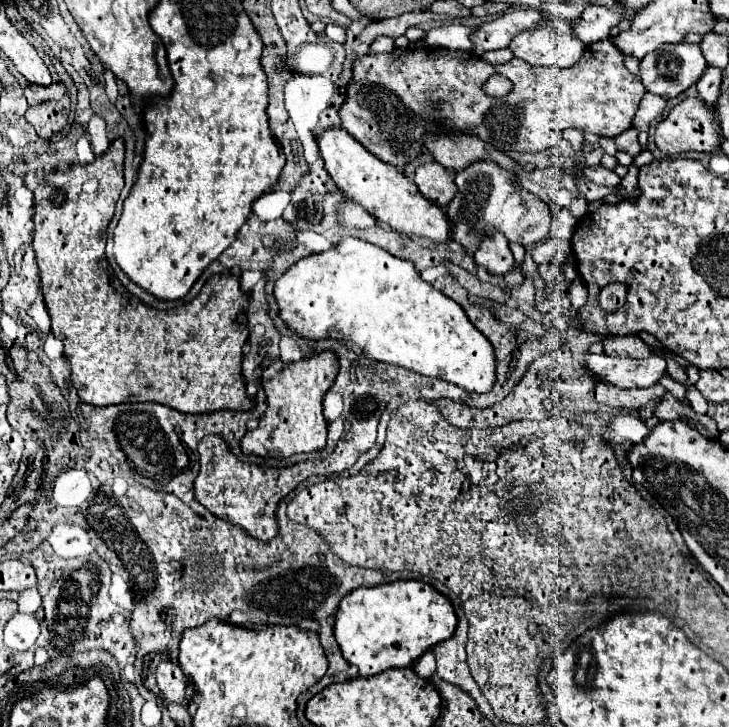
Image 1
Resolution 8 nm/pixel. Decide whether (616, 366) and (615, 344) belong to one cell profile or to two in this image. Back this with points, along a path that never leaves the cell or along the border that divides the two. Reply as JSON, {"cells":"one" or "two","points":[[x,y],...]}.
{"cells":"two","points":[[605,354],[620,357],[646,358],[649,354],[651,354],[651,352]]}

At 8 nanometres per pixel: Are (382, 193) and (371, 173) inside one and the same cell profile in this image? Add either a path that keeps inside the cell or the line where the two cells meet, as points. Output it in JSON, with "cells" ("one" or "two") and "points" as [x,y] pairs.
{"cells":"one","points":[[379,190]]}

